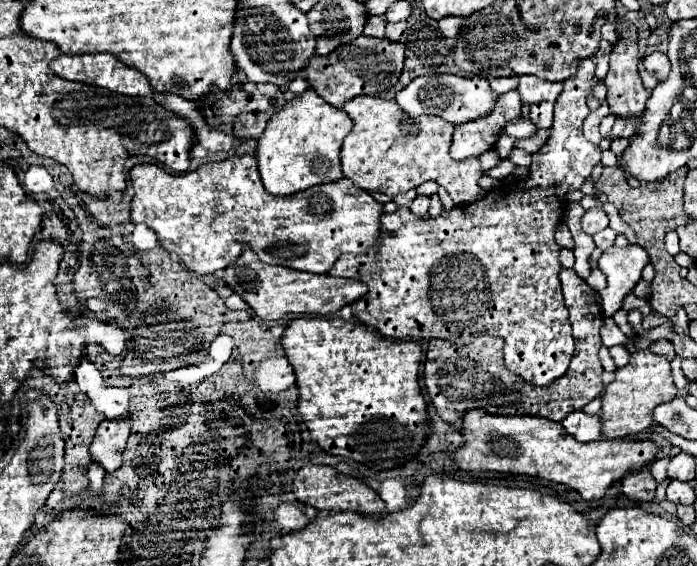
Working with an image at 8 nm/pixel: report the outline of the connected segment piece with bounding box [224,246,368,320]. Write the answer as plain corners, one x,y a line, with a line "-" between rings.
250,246
238,256
232,266
224,268
224,282
240,294
240,298
254,310
262,320
280,320
284,314
316,314
328,316
338,312
344,304
354,302
366,294
366,284
352,278
332,278
328,274
310,274
284,266
264,264

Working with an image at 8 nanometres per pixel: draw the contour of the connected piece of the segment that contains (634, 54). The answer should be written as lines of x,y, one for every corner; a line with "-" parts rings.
620,16
616,20
616,32
618,32
618,42
614,44
612,48
612,54
610,54
610,70
604,78
604,84
608,88
608,96
606,96
606,102
610,106
610,112
614,116
624,116
624,118
640,118
640,114
644,112
644,106
646,106
646,100
648,100
648,92
646,88
642,86
642,80
640,80
640,74
638,74
638,30
624,24
626,20

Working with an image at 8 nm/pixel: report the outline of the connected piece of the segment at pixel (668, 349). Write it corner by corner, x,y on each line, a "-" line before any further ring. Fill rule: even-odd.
658,340
658,342
652,342
650,350
652,350
654,354
664,354
664,356
668,356
668,358
672,358
672,356
674,356
674,346
672,346
668,340

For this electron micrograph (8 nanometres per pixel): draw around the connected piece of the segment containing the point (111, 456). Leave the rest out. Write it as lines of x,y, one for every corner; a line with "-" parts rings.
104,420
96,428
96,436
90,444
90,456
108,474
122,466
122,452
126,448
130,428
122,420

